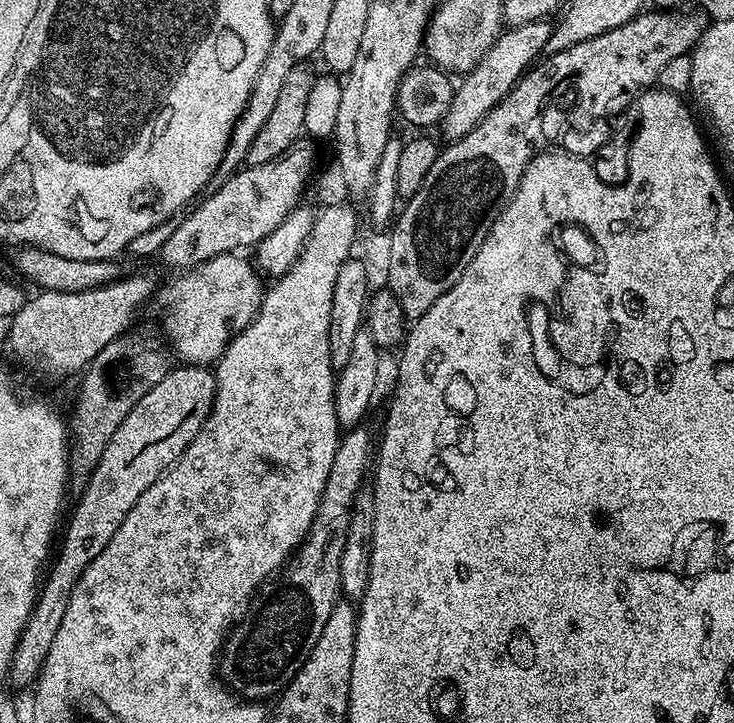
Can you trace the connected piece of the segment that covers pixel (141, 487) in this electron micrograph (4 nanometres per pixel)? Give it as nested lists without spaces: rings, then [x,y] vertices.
[[[181,363],[173,367],[166,378],[150,390],[150,394],[140,399],[126,418],[122,418],[122,426],[118,426],[110,442],[106,442],[98,466],[94,466],[88,483],[79,493],[80,501],[72,517],[70,512],[63,525],[64,541],[60,544],[60,553],[56,561],[54,556],[52,569],[50,564],[43,577],[36,605],[32,607],[24,633],[18,638],[12,664],[8,667],[8,679],[13,685],[31,685],[40,675],[40,667],[46,662],[46,654],[50,654],[50,642],[54,642],[54,634],[58,634],[58,626],[62,626],[70,594],[82,570],[106,550],[110,538],[118,534],[118,526],[122,526],[126,514],[130,514],[134,502],[138,502],[138,498],[142,498],[142,494],[146,494],[146,490],[150,490],[150,486],[154,486],[154,482],[158,482],[158,478],[176,463],[186,446],[194,442],[212,412],[215,397],[215,371],[203,364]]]

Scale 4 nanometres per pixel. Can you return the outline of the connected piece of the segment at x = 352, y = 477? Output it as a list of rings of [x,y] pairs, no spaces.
[[[364,426],[347,429],[341,435],[340,444],[336,447],[334,454],[334,466],[330,466],[330,478],[326,478],[326,490],[322,494],[316,517],[307,536],[304,537],[303,544],[296,549],[279,575],[265,580],[260,585],[258,603],[251,609],[252,616],[250,612],[232,625],[218,657],[218,675],[231,691],[245,701],[264,702],[267,701],[267,696],[275,697],[283,692],[288,682],[294,678],[294,674],[298,674],[302,662],[306,662],[310,650],[314,650],[314,642],[318,642],[318,634],[322,634],[322,626],[326,626],[326,618],[330,618],[330,610],[336,601],[341,599],[342,546],[346,546],[346,530],[350,528],[354,498],[365,483],[364,475],[367,472],[369,475],[370,461],[373,456],[374,436],[372,440],[371,434],[364,429]]]

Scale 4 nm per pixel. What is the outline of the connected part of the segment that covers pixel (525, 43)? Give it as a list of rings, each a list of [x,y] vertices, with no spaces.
[[[547,19],[526,22],[501,31],[499,38],[486,50],[486,54],[463,77],[461,84],[455,85],[452,93],[452,105],[446,110],[444,119],[438,125],[438,131],[445,136],[445,141],[455,142],[462,139],[490,109],[498,106],[512,93],[512,88],[521,76],[541,59],[543,47],[549,41],[553,25]]]

